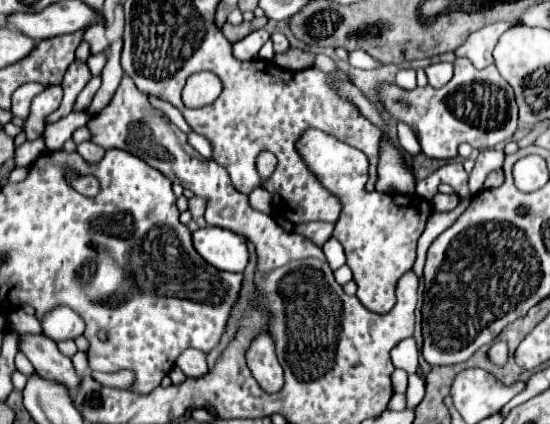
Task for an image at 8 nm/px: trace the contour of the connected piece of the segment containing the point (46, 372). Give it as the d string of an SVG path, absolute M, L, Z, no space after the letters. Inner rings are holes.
M21 333L19 351L31 361L41 377L61 381L69 387L69 391L75 391L75 387L79 385L81 377L75 373L71 359L65 357L57 349L57 343L45 333Z

